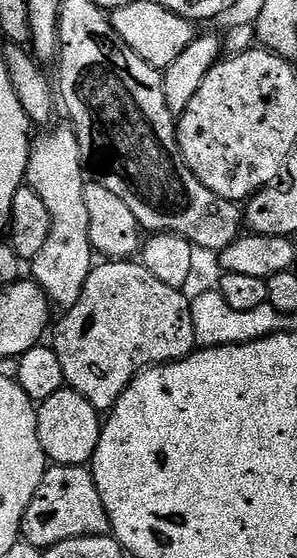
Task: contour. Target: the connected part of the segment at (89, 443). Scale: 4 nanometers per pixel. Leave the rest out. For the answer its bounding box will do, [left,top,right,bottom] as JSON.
[34,386,101,465]

